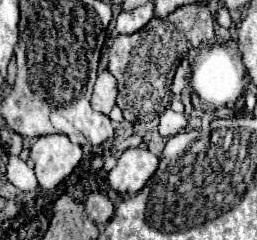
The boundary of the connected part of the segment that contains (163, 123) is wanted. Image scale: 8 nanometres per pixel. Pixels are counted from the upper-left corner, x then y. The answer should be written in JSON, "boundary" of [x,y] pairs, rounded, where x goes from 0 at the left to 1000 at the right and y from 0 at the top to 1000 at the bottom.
{"boundary":[[[650,454],[626,488],[619,488],[619,554],[634,571],[665,571],[681,554],[696,554],[704,538],[720,538],[728,521],[728,488],[712,471],[681,471],[665,454]]]}

